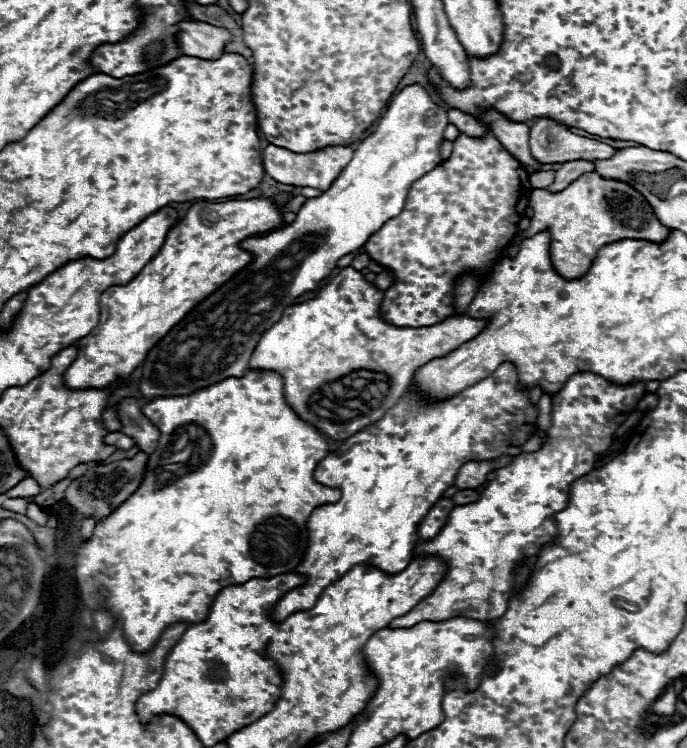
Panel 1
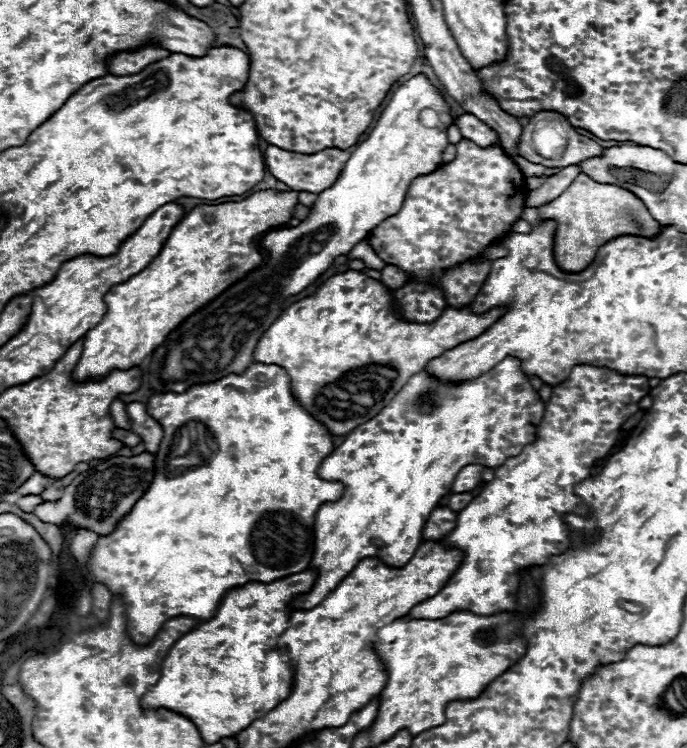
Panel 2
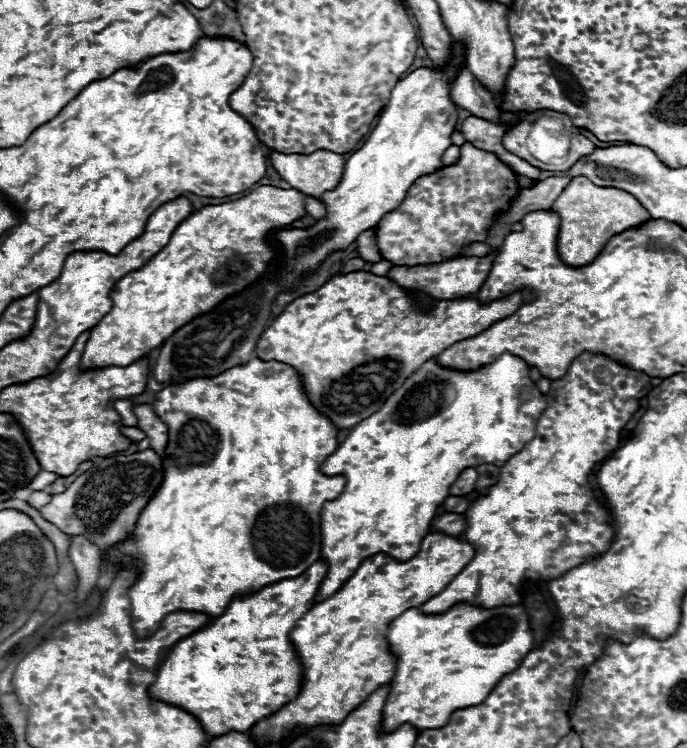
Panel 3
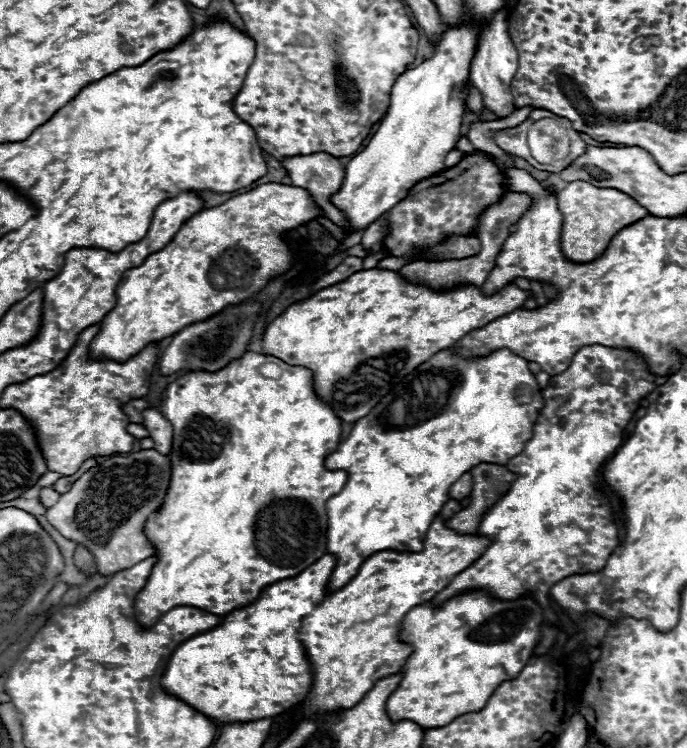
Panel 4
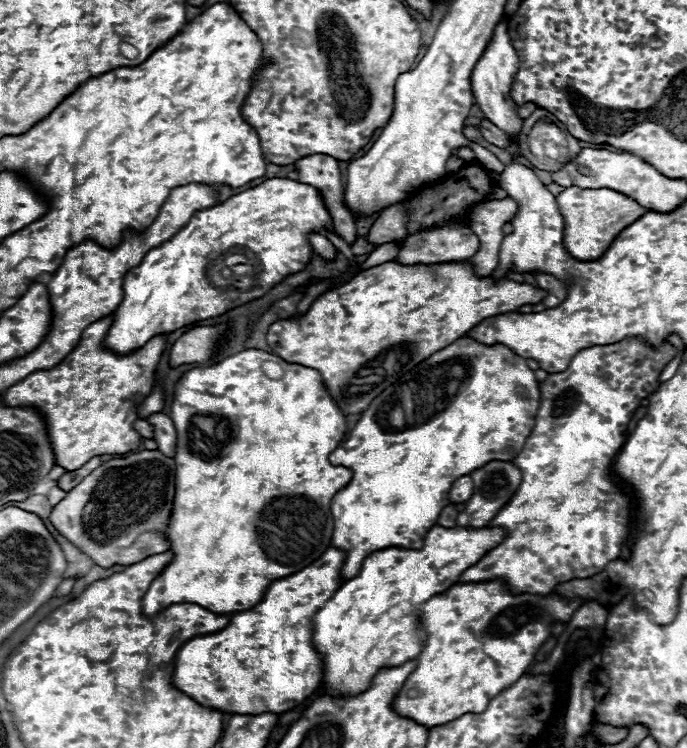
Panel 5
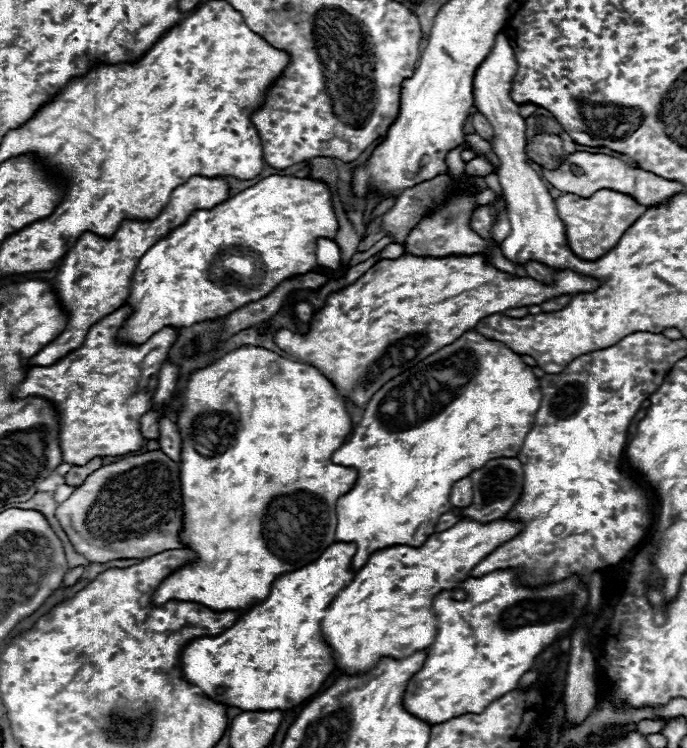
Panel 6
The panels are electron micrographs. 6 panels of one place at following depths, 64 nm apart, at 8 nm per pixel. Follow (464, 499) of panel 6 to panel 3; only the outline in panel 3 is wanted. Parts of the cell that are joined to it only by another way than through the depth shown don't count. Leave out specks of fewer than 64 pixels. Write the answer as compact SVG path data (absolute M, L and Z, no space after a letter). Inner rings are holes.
M474 466L462 470L460 476L456 478L456 482L450 486L450 494L452 496L466 496L466 494L470 494L474 490L474 486L476 486L476 480L478 480L478 472L476 472Z

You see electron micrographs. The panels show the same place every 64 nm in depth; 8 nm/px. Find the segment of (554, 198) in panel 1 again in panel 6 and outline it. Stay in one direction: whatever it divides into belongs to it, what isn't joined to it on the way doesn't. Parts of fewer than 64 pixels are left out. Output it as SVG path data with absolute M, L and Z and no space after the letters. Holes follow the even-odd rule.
M602 188L588 198L564 192L560 198L556 198L556 210L566 226L566 242L570 250L582 260L596 260L604 256L620 240L620 236L646 212L646 206L638 204L628 194Z

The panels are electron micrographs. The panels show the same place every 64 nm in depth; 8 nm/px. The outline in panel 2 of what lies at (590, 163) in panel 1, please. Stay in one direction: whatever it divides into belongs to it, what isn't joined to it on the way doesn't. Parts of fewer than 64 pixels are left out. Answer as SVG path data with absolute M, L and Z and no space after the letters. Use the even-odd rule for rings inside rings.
M570 164L566 168L562 168L558 174L550 176L538 190L532 190L528 196L526 196L526 206L534 206L538 208L540 204L548 202L548 200L554 200L556 196L560 196L560 192L564 192L574 180L576 176L580 174L580 166L578 164Z

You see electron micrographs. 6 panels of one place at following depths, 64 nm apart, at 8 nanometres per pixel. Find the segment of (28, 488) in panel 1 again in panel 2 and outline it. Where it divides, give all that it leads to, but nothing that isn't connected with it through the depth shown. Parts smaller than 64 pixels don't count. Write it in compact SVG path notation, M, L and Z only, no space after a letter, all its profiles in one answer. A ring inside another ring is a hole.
M36 472L36 474L32 474L32 476L30 476L30 478L16 490L16 492L22 494L22 496L26 496L26 494L40 494L50 482L52 482L50 478L44 478L42 474Z

